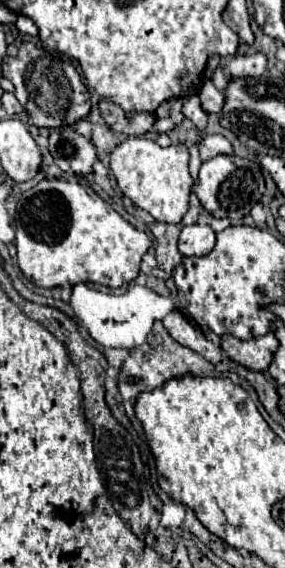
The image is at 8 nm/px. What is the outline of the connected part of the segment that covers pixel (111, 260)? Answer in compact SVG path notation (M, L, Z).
M44 179L18 201L18 265L26 279L38 287L52 289L78 283L122 287L138 277L142 255L150 245L152 239L146 233L134 229L88 185Z

